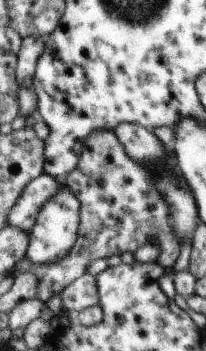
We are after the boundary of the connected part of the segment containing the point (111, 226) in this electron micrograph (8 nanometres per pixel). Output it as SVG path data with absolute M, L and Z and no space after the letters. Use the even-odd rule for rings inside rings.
M92 131L84 143L84 151L80 155L80 161L78 161L78 167L67 173L63 182L74 195L76 199L80 201L80 221L79 231L77 233L76 243L72 248L72 251L60 259L60 261L54 261L54 263L46 263L46 265L36 265L36 263L30 263L27 257L24 257L16 264L17 274L24 273L24 271L32 271L38 279L38 287L36 292L36 299L40 299L42 303L46 303L52 295L61 293L63 289L66 289L73 281L76 281L79 277L82 277L87 272L87 267L96 261L96 259L108 259L112 255L121 256L123 253L134 253L137 248L146 245L146 243L158 243L160 247L160 257L158 257L156 264L167 269L173 267L176 263L176 259L180 255L180 241L174 233L174 229L170 227L168 223L168 217L170 217L170 207L168 203L164 201L164 197L158 193L156 189L156 179L158 179L158 173L154 169L148 169L140 163L134 163L126 152L124 147L120 145L120 141L116 137L113 131Z

